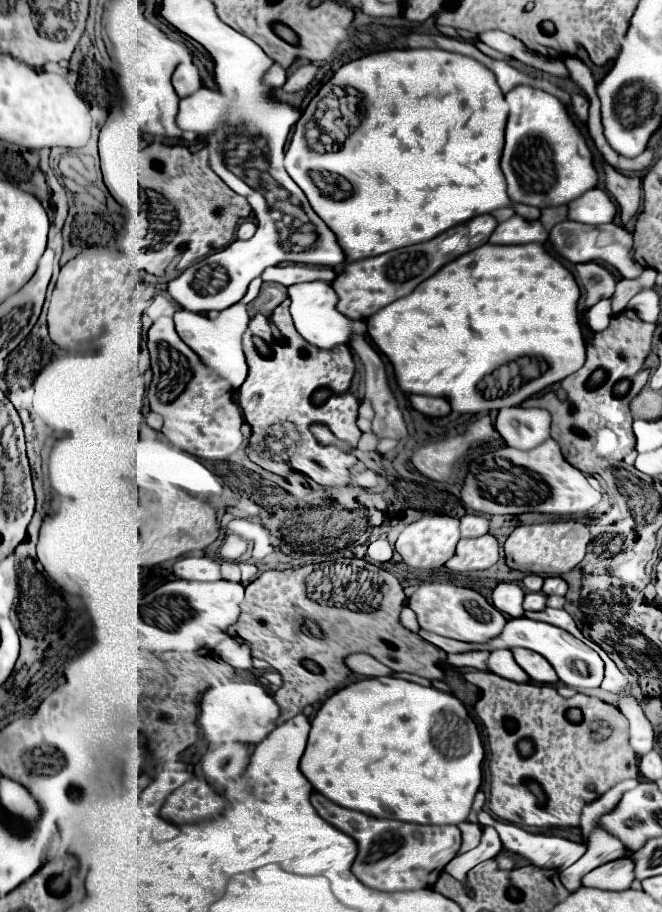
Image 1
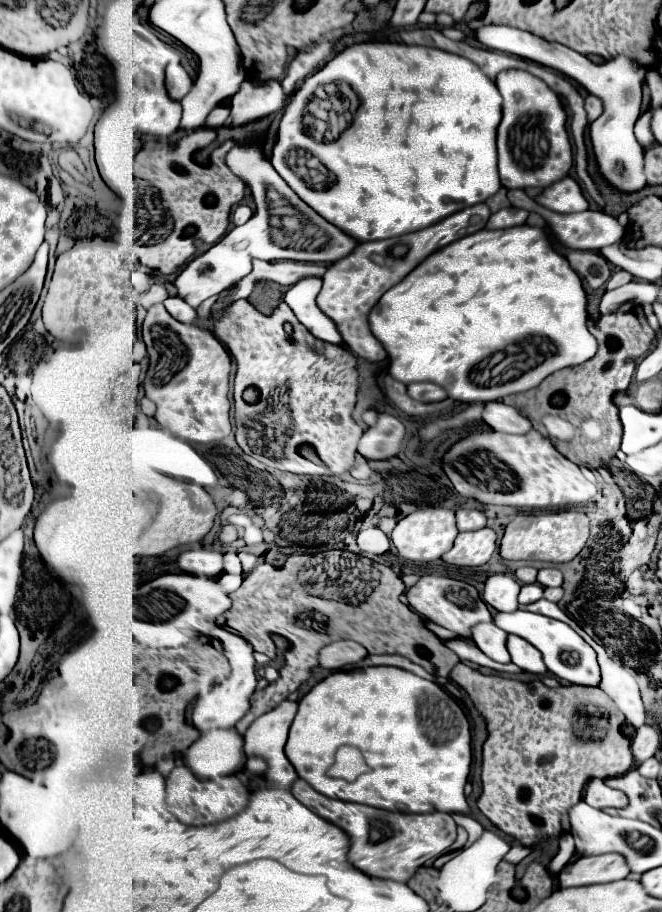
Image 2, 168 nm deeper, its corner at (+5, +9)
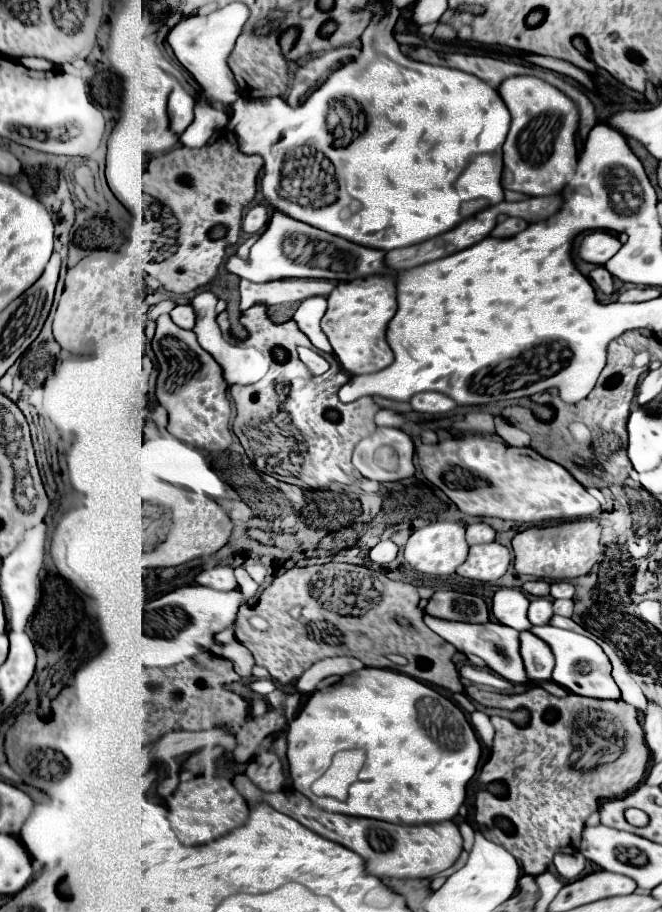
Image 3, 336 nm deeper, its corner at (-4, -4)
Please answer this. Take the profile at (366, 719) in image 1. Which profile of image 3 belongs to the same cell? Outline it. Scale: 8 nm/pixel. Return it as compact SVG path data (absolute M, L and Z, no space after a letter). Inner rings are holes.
M365 667L351 675L357 675L357 685L333 685L323 691L315 691L305 703L303 711L287 725L287 763L293 789L309 797L309 801L317 803L319 809L353 817L371 817L403 825L439 823L453 819L465 801L467 783L475 775L481 757L481 743L471 723L467 721L465 713L447 697L443 697L429 685L409 675L375 667ZM343 749L367 751L367 761L359 773L361 783L351 785L347 801L337 801L331 797L315 797L309 785L317 777L321 777L321 773L331 765L331 757ZM375 755L389 755L379 757L383 761L381 775L377 775L379 773L379 769L375 769L377 765L367 765L369 757Z

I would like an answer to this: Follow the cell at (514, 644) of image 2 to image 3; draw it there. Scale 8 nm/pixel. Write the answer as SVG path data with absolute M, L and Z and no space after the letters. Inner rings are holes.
M521 633L521 657L531 681L551 681L555 657L549 645L545 645L545 641L541 641L535 633Z

